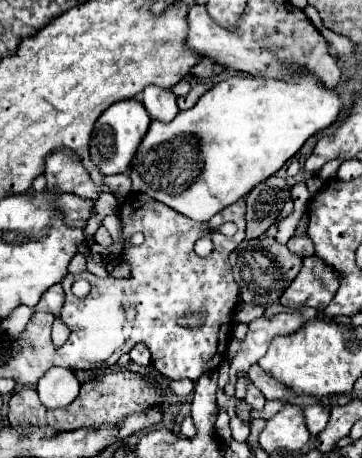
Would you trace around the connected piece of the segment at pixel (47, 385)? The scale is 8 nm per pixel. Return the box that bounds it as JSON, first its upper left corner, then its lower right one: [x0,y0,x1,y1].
[38,368,80,408]

